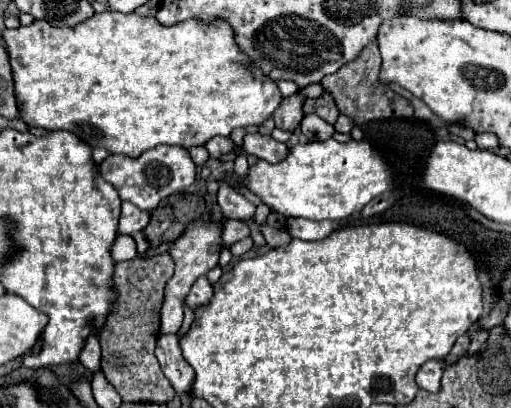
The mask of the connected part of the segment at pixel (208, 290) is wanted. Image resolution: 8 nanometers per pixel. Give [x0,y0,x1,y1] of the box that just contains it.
[185,276,213,310]

